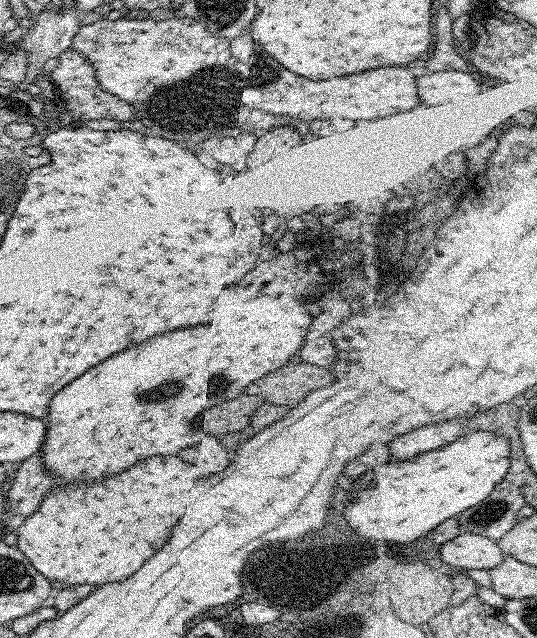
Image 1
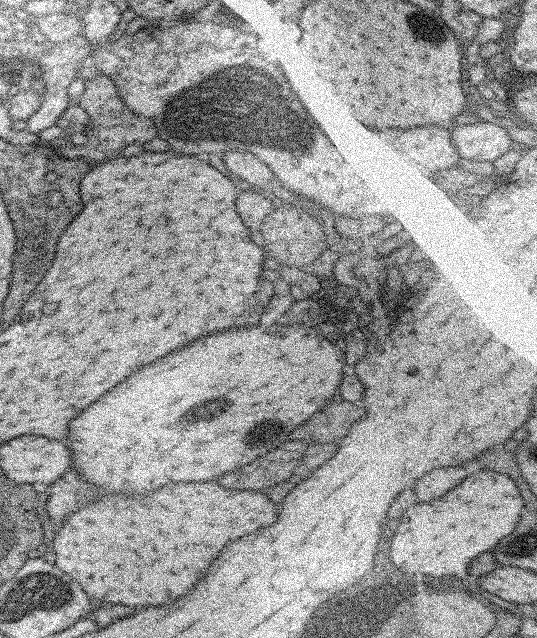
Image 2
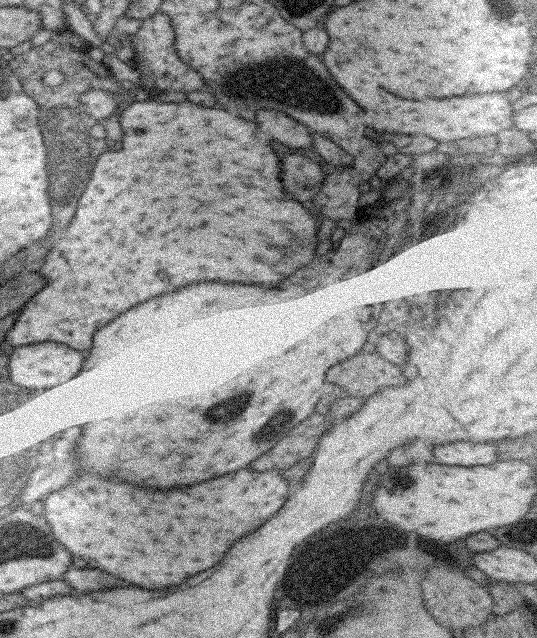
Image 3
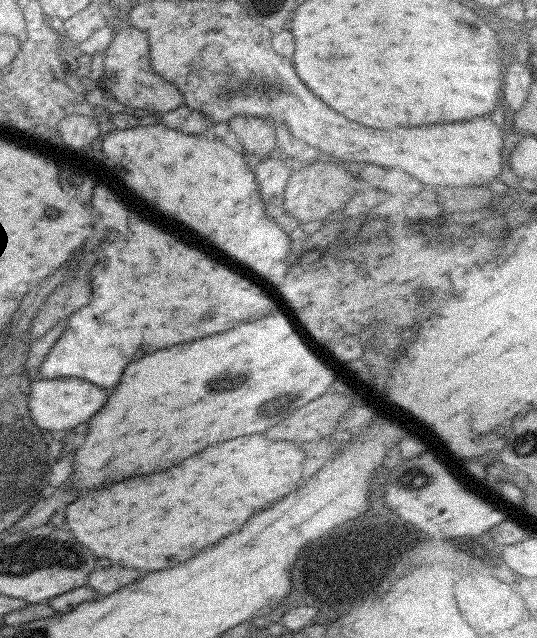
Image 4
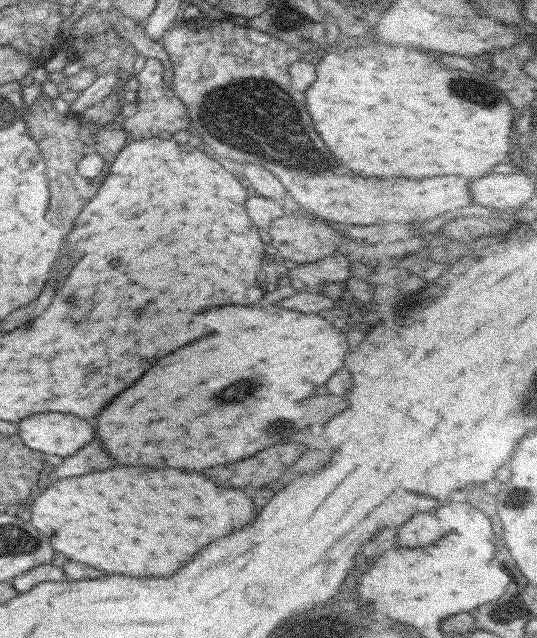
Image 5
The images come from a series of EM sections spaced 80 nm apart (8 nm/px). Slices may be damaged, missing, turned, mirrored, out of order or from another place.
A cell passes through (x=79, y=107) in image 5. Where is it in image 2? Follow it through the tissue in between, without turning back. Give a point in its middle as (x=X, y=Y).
(x=60, y=68)

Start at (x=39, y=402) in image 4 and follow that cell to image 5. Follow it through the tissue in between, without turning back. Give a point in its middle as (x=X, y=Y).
(x=56, y=433)

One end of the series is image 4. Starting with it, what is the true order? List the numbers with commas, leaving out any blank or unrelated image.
4, 3, 1, 2, 5

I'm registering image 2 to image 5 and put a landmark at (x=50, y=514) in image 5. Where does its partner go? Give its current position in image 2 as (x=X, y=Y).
(x=71, y=554)

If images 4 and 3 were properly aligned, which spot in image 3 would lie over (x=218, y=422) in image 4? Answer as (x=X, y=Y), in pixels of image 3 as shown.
(x=211, y=460)

